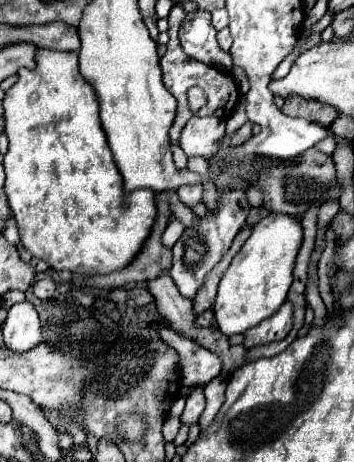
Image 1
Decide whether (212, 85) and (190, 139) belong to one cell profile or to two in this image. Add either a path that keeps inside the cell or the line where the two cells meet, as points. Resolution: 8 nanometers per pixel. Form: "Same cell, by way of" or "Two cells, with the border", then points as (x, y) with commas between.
Two cells, with the border (178, 143), (183, 127), (195, 115), (199, 117), (216, 115), (226, 120)

